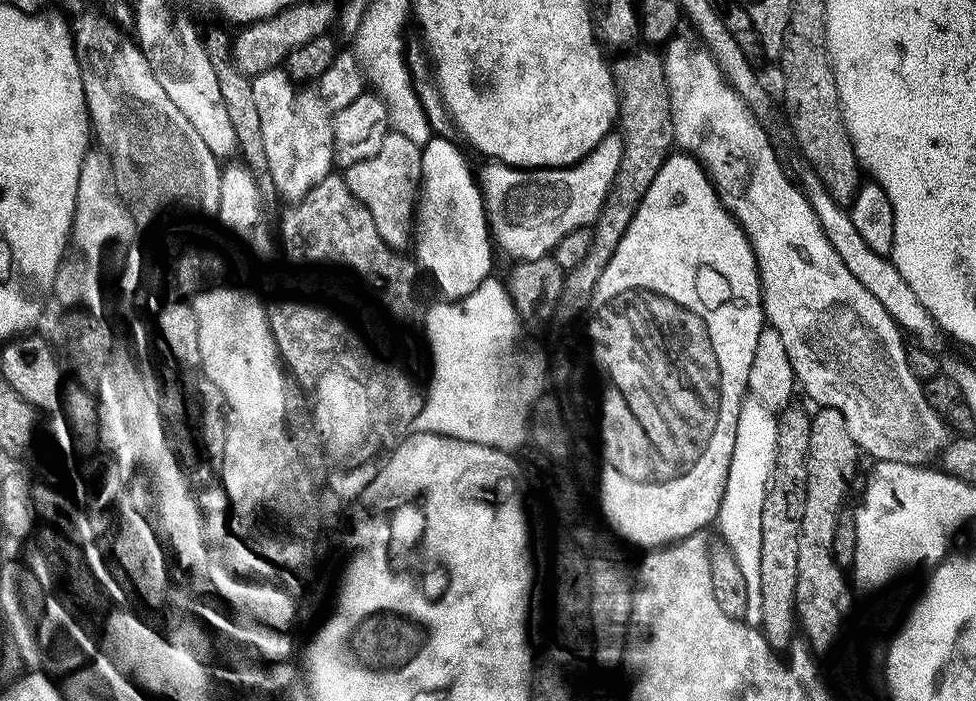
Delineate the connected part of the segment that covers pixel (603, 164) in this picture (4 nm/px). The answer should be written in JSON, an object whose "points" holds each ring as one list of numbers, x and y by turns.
{"points":[[609,134,597,148,593,148,578,163,563,168,529,170,503,162,485,163,488,165,481,172,479,169,478,183,480,193,484,196,484,208,488,214,490,228,499,247,501,244,517,261,538,259,555,253,558,242,562,242,566,234,595,223,620,168,621,158,623,141,618,134]]}

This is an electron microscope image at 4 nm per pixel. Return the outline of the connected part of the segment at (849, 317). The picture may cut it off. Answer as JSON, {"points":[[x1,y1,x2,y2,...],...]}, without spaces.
{"points":[[676,38,663,49,662,55,665,66,666,86,669,90,669,108,672,115,672,139,677,145,680,143,684,147,681,149,700,164,701,168,704,169,705,175,708,176,712,183,712,189,716,192,717,199,720,200,721,204,724,205,728,212,735,217,741,228,744,229,744,234,748,237,748,243,752,247,752,253,756,256,756,270,759,273,760,298,764,305,764,319,781,335,782,343,786,348,786,354,789,355,790,366,793,367,795,383,800,388,804,387,804,392,813,400,813,405,822,408,833,408,838,410,838,414,842,414,850,438,855,442,857,449,863,455,865,452,866,455,873,456,873,461,876,462,889,460,899,464,931,465,950,442,950,435,948,436,948,428,944,425,943,418,932,409,931,402,924,397,925,385,910,370,908,365,908,348,906,343,904,344,903,338,905,339,905,337,902,335,900,328,897,327,895,321,887,314,887,310,867,292,866,288,858,282,857,278,854,278,853,274,850,274,843,264,842,259,835,252,834,246,827,240,827,236,823,232,818,218,804,199,801,189,793,181,792,185,784,177,784,172,780,169,780,160,776,157,776,152,772,149,771,142,768,141,767,136,759,126,761,123,752,111,749,110,742,98,739,97,739,94,724,79,723,73,720,72,719,66,717,66,707,48,703,46,687,48,680,41,680,38]]}

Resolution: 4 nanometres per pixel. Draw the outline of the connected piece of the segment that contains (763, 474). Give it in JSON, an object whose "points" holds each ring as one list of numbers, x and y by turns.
{"points":[[745,399,739,408,735,428,734,450,731,454,730,470,724,483,723,498,717,512,716,526,719,526,723,543,727,544,736,559,743,579,755,579,761,570,761,512,765,486,773,470,775,445,771,433,766,430,770,422,767,411,759,401]]}

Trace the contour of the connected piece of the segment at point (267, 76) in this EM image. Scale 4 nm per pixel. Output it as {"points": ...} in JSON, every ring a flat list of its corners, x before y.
{"points":[[283,67,271,68,251,77,254,101,258,106,262,141,270,175,279,195,285,201,301,200,322,178,334,168,332,159,333,113,322,102,319,91,301,86,288,77]]}

